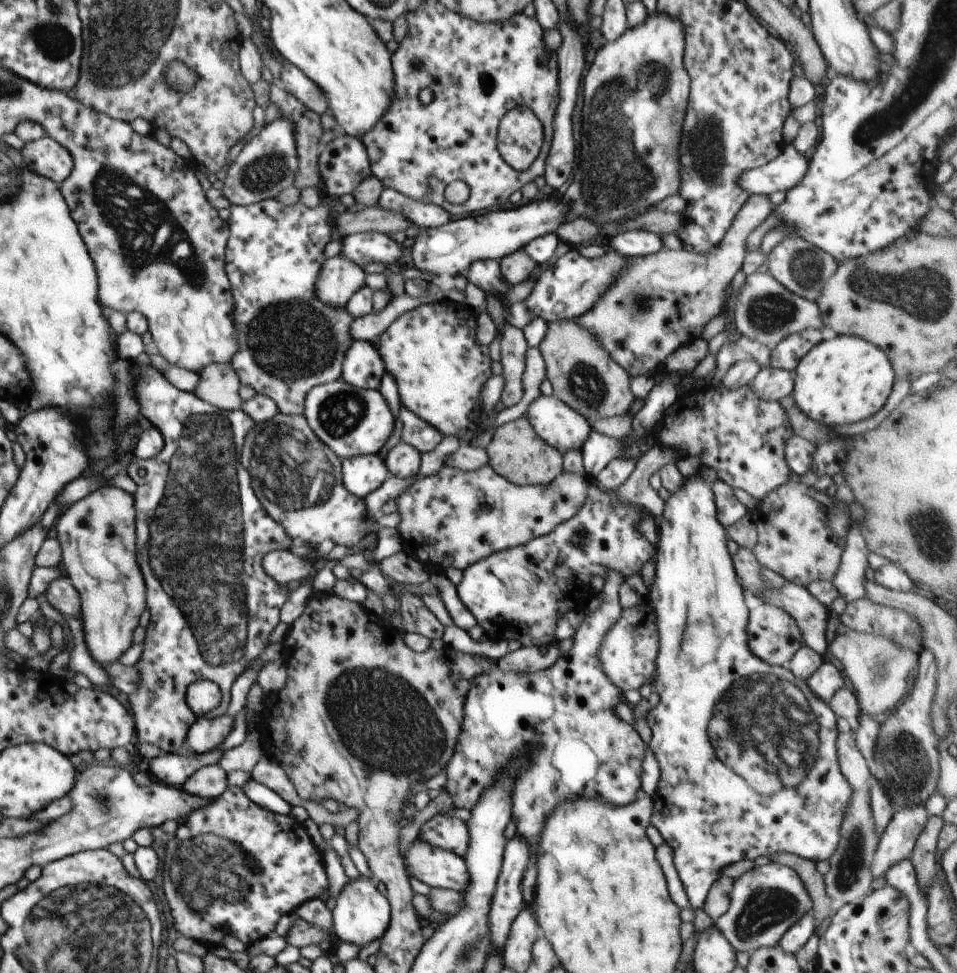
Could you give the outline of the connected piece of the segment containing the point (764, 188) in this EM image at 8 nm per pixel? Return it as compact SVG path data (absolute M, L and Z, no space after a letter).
M788 145L778 158L742 174L737 185L747 190L750 195L759 194L768 197L777 190L788 192L804 178L808 167L809 160L794 146Z

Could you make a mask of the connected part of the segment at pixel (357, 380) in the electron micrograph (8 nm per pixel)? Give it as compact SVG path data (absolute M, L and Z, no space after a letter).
M354 340L343 360L341 378L363 389L379 389L385 362L371 341Z

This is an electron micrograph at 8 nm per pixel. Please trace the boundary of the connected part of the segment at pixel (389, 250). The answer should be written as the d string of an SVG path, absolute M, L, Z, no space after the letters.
M354 233L341 237L340 241L343 244L341 254L362 268L370 262L381 262L386 267L398 264L402 256L402 244L384 233Z

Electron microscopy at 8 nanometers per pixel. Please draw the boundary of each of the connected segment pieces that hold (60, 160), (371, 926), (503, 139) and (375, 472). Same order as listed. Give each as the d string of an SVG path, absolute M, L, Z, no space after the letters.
M48 134L25 143L20 151L26 166L29 166L31 171L49 178L57 185L72 172L72 155Z
M361 875L358 880L349 880L337 896L336 906L331 910L333 916L332 931L346 943L362 947L365 953L376 948L384 936L391 919L391 906L386 896L376 888L375 880Z
M519 106L510 109L499 122L497 128L497 140L494 150L518 172L525 171L532 166L538 158L543 145L543 124L541 120L527 106Z
M361 454L342 461L343 484L349 493L365 499L390 474L385 461L378 454Z

